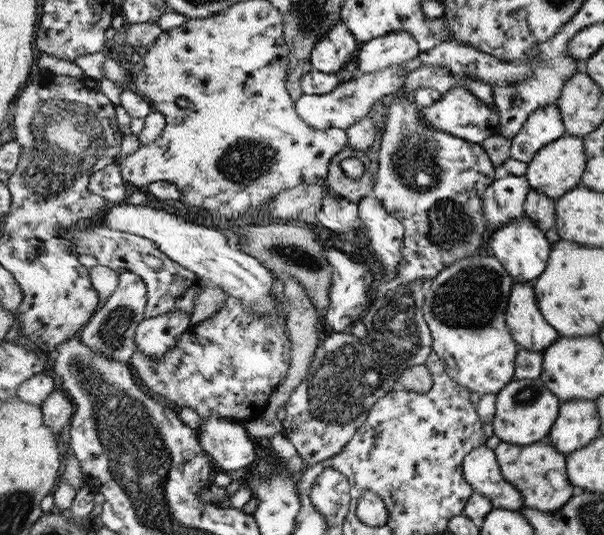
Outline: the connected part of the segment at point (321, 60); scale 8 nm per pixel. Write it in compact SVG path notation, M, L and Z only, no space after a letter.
M340 19L317 43L310 55L313 69L326 74L337 73L347 61L351 61L357 53L357 40L347 31Z

